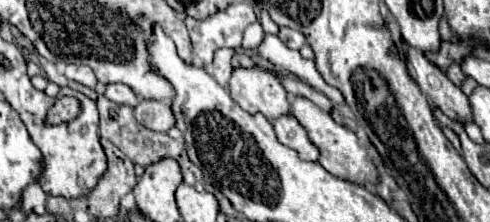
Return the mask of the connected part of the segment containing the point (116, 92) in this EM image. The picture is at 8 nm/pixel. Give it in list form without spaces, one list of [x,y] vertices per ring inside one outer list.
[[[108,84],[106,86],[106,94],[108,100],[116,102],[116,104],[128,104],[128,106],[136,106],[138,98],[136,94],[126,86],[126,84]]]

